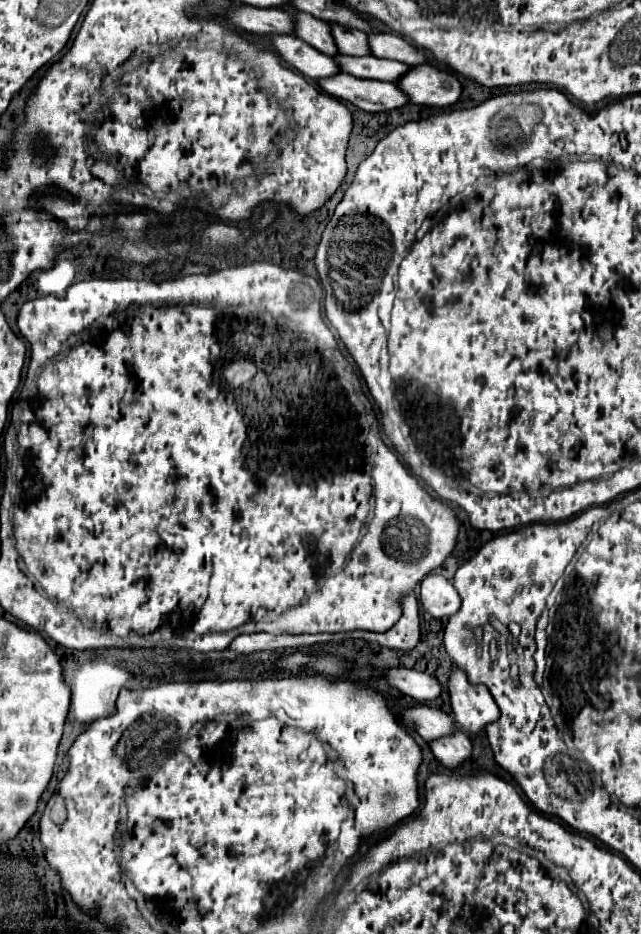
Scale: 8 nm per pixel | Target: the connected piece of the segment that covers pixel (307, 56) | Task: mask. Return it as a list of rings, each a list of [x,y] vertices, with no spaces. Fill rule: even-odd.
[[[268,35],[274,51],[290,63],[296,71],[300,71],[304,77],[318,81],[320,77],[332,77],[338,71],[338,65],[332,57],[316,51],[308,43],[300,41],[294,35]]]

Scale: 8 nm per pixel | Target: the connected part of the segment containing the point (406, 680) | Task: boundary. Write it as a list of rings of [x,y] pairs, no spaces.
[[[406,667],[386,669],[384,679],[390,687],[398,689],[402,695],[414,697],[416,701],[432,701],[442,693],[442,687],[436,677]]]

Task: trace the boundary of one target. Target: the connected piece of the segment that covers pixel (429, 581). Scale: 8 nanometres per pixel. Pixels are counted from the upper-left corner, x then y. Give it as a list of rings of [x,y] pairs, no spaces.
[[[426,575],[420,583],[420,603],[434,619],[442,619],[460,609],[460,595],[446,577]]]

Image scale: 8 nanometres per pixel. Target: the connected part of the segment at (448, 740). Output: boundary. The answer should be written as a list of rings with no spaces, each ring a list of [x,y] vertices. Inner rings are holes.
[[[460,729],[454,731],[452,735],[444,735],[444,739],[434,739],[430,743],[430,749],[434,753],[434,757],[438,761],[442,761],[442,765],[446,765],[448,769],[454,769],[456,765],[460,765],[464,759],[470,757],[472,753],[472,743],[468,739],[468,735],[464,735]]]

